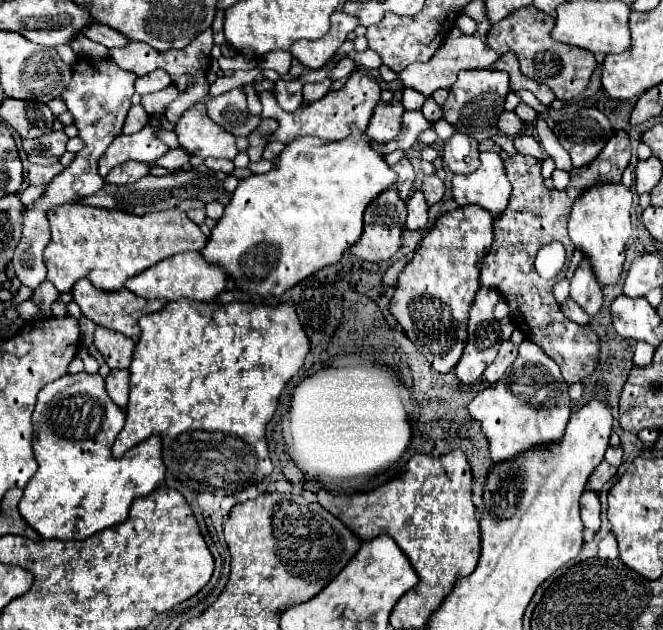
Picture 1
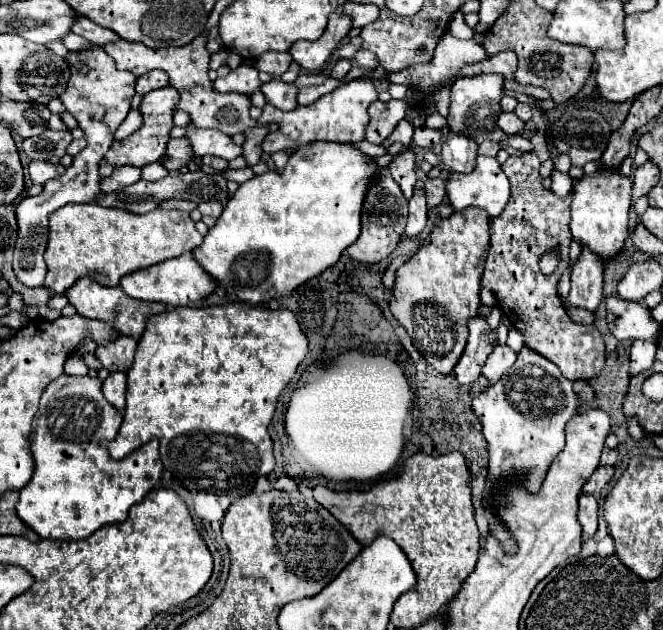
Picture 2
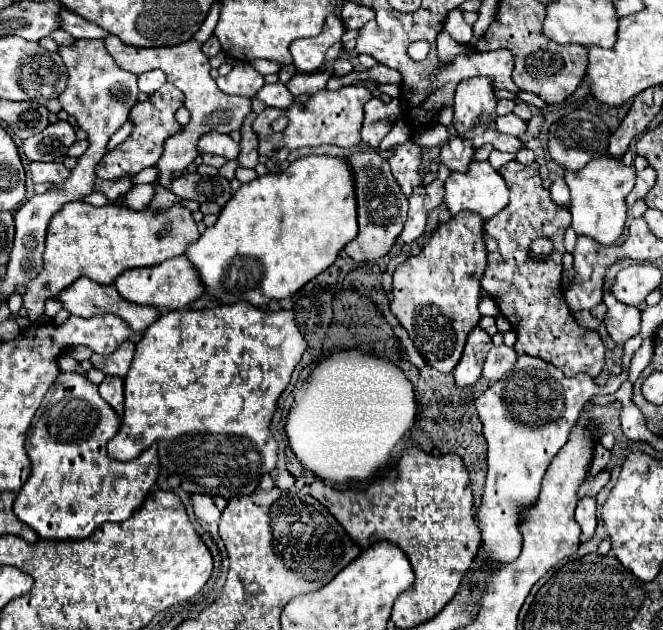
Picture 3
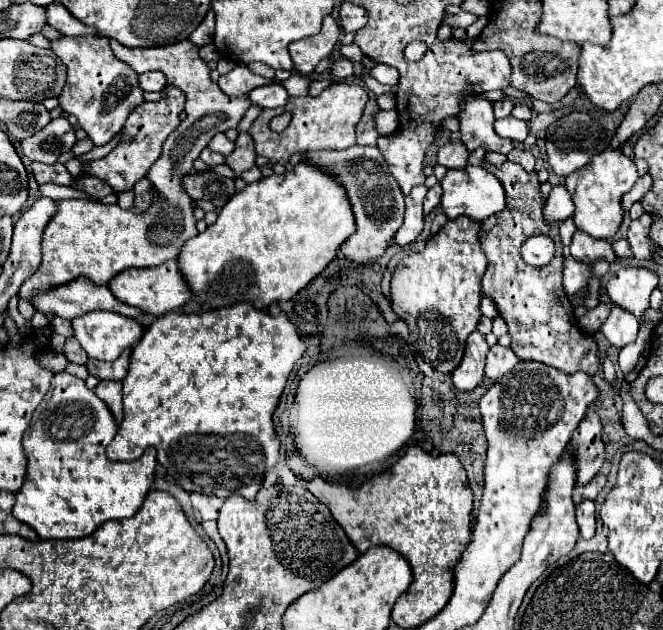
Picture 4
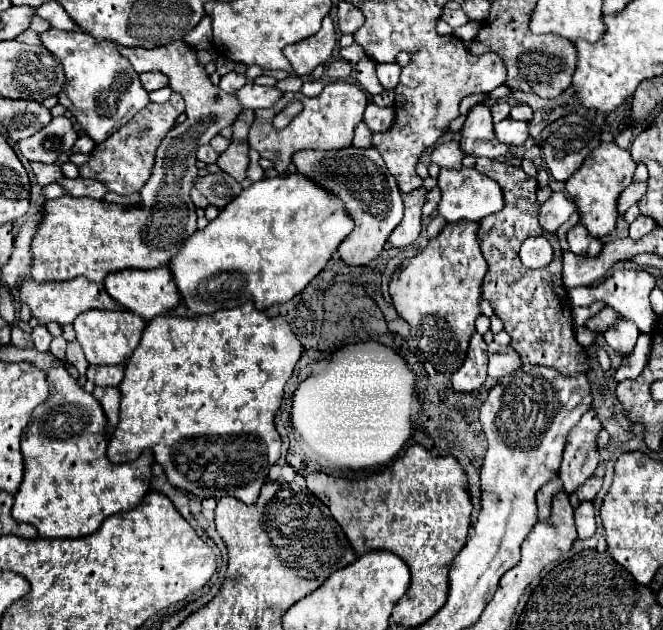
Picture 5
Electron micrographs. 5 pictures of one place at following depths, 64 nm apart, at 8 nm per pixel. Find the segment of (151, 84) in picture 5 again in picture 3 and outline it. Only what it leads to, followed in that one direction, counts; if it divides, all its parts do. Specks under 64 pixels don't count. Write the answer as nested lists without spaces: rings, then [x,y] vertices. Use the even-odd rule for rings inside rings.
[[[150,70],[150,72],[144,72],[138,76],[138,88],[140,92],[156,92],[160,86],[166,84],[166,76],[162,70]]]

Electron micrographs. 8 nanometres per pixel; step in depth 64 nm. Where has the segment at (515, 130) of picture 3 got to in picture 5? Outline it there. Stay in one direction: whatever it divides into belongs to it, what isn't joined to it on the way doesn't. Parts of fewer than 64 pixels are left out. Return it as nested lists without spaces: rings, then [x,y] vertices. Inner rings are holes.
[[[504,118],[494,126],[496,138],[508,146],[522,146],[528,138],[528,122],[518,122],[512,118]]]

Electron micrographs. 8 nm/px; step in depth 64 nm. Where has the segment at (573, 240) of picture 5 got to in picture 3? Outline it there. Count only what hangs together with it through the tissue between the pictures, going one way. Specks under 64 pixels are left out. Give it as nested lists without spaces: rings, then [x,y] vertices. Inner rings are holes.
[[[578,236],[574,246],[574,272],[576,282],[566,292],[566,300],[570,310],[592,310],[602,302],[602,286],[606,268],[616,260],[606,260],[606,248],[596,244],[596,240],[588,240],[586,236]]]

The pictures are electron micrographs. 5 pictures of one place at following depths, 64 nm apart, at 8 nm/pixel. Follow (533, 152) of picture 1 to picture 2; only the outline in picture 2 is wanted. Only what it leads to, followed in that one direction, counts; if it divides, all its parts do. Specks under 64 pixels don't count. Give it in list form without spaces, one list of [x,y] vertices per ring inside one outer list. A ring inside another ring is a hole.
[[[478,74],[478,76],[472,76],[472,78],[456,80],[452,84],[452,88],[450,88],[452,90],[450,116],[448,116],[450,130],[456,132],[456,134],[470,136],[478,144],[482,144],[484,140],[492,140],[492,142],[504,142],[506,146],[510,146],[514,150],[520,150],[520,152],[530,152],[532,144],[530,144],[528,138],[524,138],[524,136],[508,136],[496,124],[496,116],[500,116],[502,84],[504,84],[504,76],[498,76],[498,74]],[[490,116],[494,116],[494,122],[490,120]]]

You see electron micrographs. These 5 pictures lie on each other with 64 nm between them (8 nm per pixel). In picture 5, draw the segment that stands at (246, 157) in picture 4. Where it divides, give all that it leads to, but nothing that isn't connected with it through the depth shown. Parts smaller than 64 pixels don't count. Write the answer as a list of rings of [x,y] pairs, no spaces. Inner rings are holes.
[[[230,142],[230,148],[220,154],[218,162],[216,162],[224,172],[228,172],[230,176],[234,176],[236,180],[244,180],[246,178],[246,170],[248,170],[248,146],[244,142]]]

